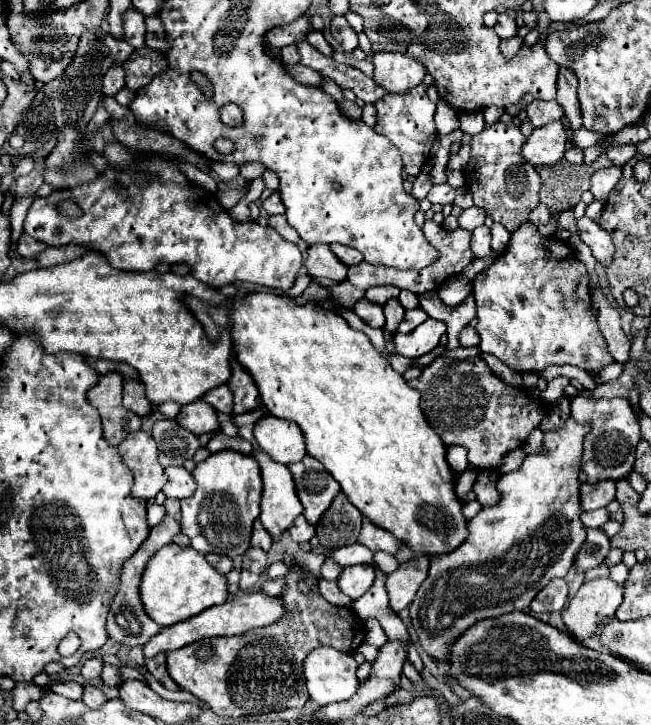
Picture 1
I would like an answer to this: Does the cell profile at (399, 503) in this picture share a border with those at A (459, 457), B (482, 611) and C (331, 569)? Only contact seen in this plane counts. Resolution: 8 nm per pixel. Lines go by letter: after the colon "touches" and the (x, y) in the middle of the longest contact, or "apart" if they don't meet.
A: touches (448, 462)
B: touches (455, 548)
C: apart

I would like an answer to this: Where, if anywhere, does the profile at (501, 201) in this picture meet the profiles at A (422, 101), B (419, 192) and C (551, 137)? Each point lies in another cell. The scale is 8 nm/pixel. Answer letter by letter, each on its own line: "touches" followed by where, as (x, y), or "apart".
A: apart
B: apart
C: touches (524, 156)

